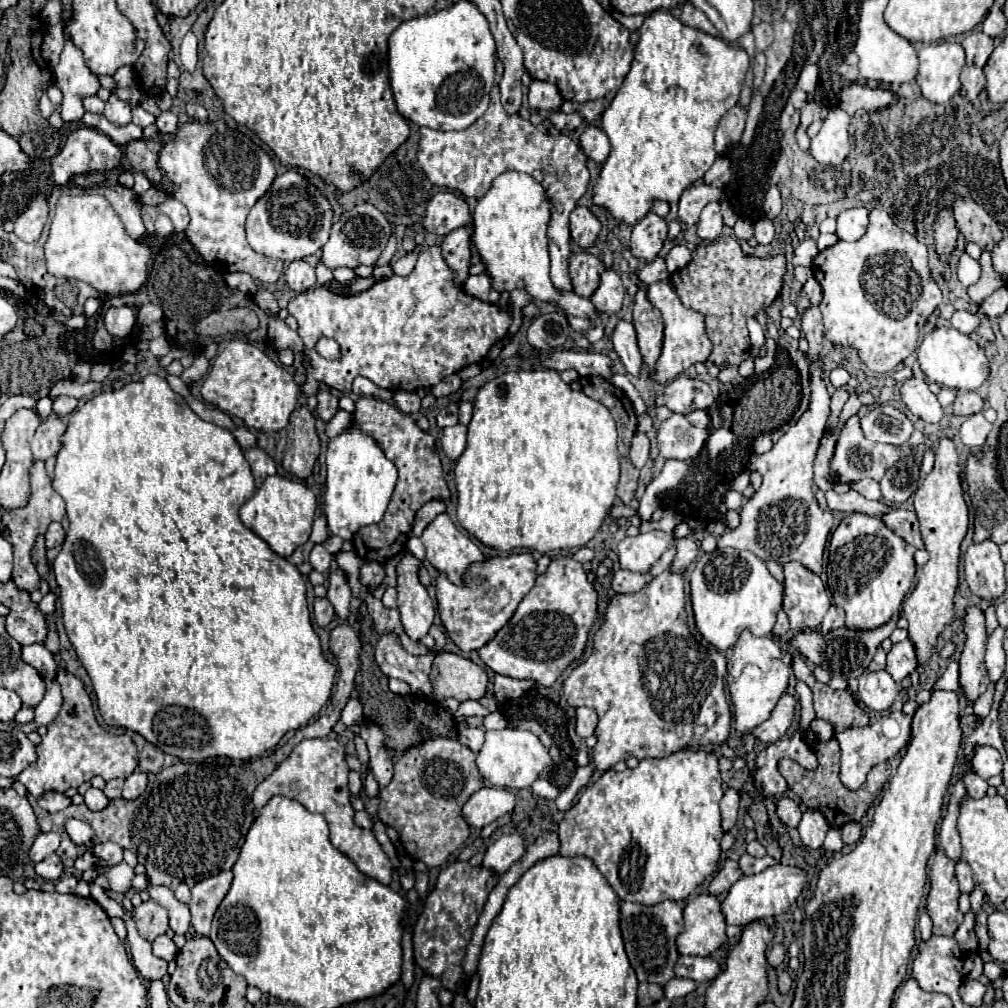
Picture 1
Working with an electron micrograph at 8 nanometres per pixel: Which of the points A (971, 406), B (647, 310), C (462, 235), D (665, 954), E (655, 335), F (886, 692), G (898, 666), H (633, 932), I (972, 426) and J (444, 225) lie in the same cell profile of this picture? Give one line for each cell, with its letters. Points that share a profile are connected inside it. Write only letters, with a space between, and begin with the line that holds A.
A
B E
C
D H
F
G
I
J

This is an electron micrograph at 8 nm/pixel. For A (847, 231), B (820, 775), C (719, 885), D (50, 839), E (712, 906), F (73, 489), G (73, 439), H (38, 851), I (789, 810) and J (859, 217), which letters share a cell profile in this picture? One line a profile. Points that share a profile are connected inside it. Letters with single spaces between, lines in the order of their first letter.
A J
B
C
D H
E
F G
I

